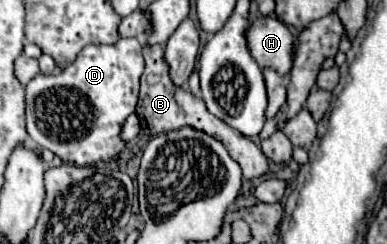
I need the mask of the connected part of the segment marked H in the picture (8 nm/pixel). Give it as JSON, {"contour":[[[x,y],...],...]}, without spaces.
{"contour":[[[259,17],[251,21],[247,41],[253,59],[261,67],[271,67],[279,75],[291,73],[295,37],[285,23],[275,17]]]}

